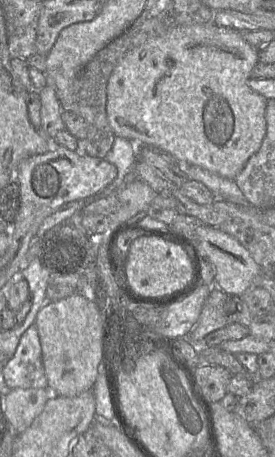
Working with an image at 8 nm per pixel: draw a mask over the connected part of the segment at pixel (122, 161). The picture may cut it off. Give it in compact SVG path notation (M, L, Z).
M115 136L112 148L106 154L104 159L115 165L117 176L111 184L96 193L101 194L102 197L115 193L124 185L125 176L131 170L134 170L134 165L137 161L137 147L133 142L125 138Z

